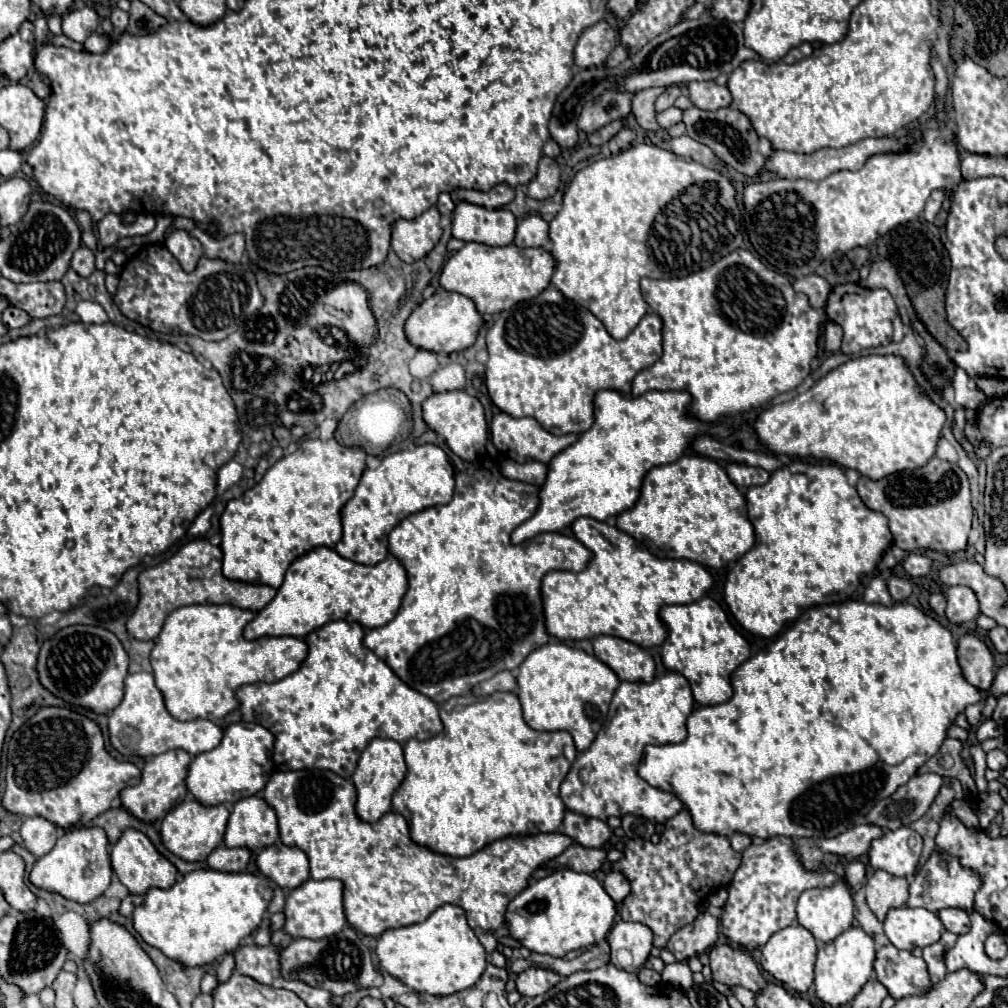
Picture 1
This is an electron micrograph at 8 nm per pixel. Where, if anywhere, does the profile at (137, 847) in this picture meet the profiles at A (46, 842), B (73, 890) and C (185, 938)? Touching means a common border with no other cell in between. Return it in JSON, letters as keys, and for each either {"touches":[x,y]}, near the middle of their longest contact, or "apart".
{"A":"apart","B":{"touches":[109,859]},"C":{"touches":[161,887]}}

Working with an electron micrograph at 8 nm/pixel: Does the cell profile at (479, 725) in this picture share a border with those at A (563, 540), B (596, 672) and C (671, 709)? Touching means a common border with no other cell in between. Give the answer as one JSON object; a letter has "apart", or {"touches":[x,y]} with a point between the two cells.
{"A":{"touches":[454,696]},"B":{"touches":[543,730]},"C":{"touches":[564,779]}}

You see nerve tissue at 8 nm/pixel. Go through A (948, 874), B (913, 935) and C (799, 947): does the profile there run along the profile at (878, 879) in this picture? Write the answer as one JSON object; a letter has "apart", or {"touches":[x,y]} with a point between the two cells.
{"A":{"touches":[908,893]},"B":{"touches":[891,909]},"C":"apart"}

